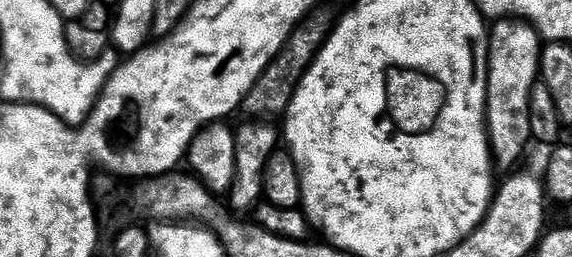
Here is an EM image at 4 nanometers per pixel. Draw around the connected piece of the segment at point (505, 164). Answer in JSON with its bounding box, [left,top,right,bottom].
[485,19,543,170]

